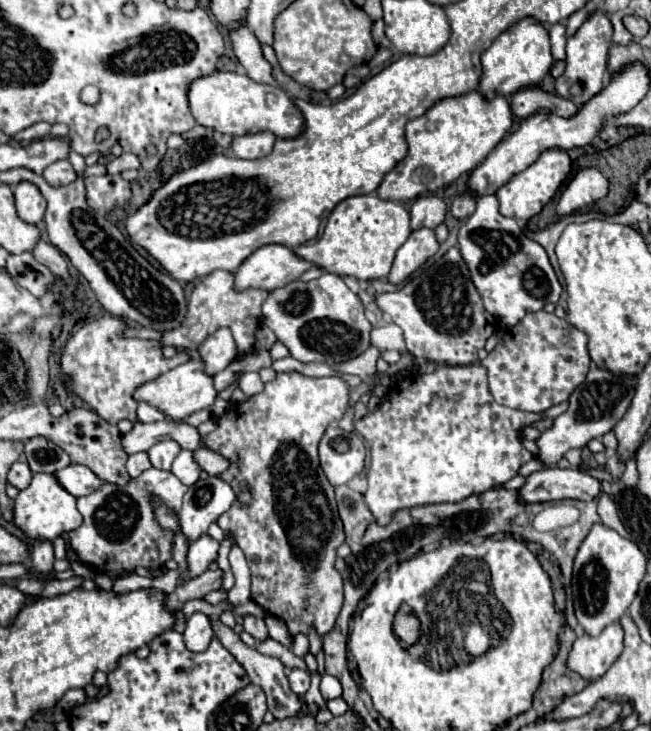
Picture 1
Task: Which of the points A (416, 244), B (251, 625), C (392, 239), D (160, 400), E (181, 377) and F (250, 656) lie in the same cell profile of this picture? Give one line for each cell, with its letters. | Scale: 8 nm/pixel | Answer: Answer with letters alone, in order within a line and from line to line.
A
B
C
D E
F

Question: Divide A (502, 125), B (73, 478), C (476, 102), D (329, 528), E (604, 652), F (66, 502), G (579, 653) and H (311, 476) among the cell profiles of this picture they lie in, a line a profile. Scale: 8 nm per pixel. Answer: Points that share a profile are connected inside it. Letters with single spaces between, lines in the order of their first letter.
A C
B
D H
E G
F

